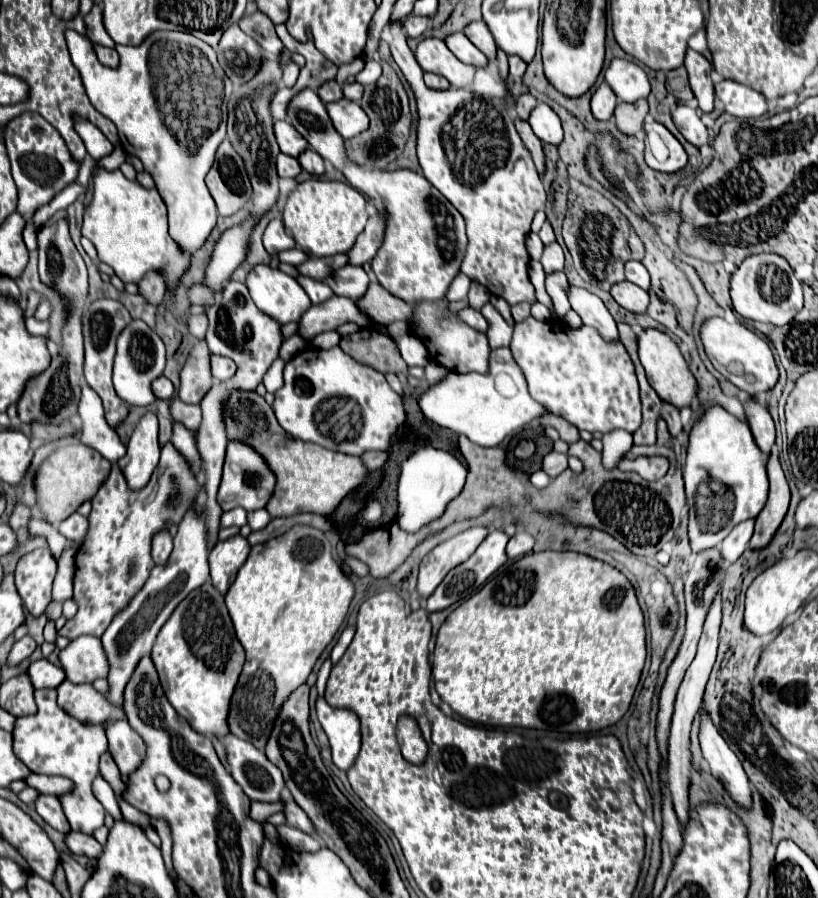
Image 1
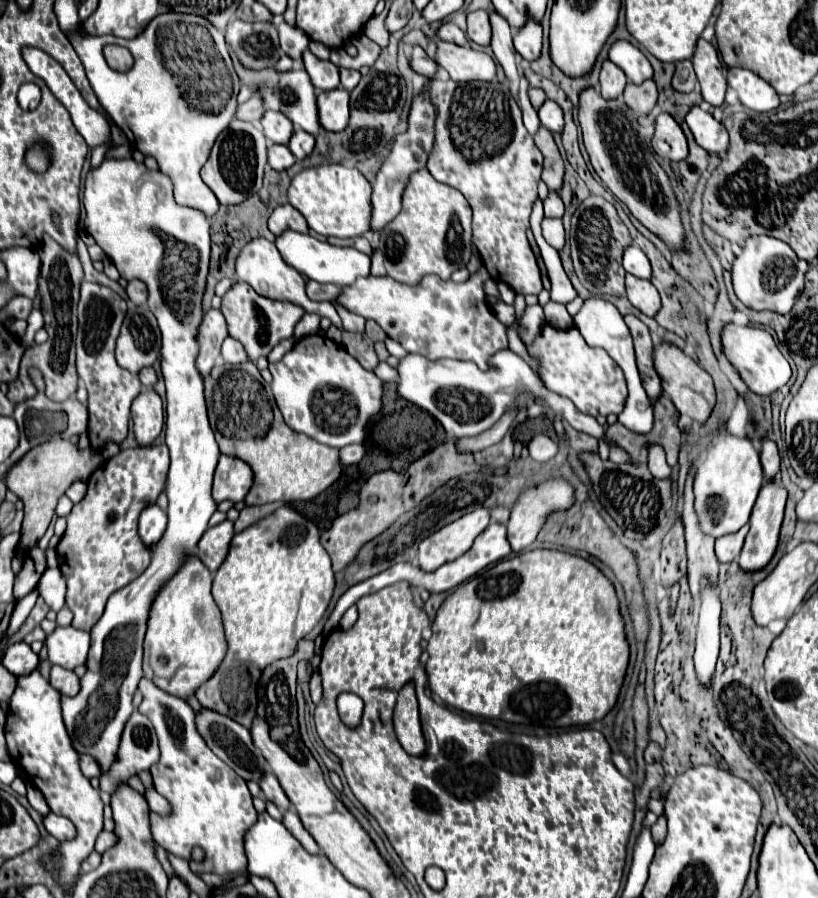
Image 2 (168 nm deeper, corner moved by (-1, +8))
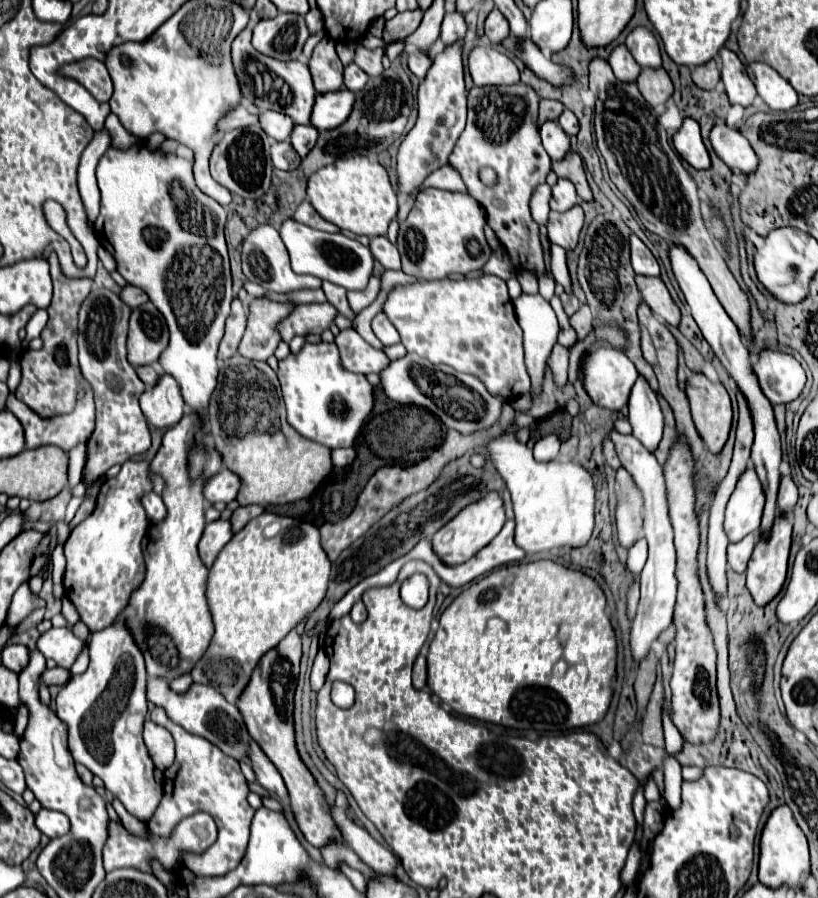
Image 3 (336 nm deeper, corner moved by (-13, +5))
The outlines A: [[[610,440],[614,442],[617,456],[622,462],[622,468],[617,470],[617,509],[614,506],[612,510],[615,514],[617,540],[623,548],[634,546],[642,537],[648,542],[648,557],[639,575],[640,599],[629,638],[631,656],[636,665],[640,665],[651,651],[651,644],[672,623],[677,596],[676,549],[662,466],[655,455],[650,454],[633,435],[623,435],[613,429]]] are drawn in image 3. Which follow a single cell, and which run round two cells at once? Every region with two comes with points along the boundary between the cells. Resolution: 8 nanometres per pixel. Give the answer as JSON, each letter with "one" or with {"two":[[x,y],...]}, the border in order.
{"A":{"two":[[622,466],[633,478],[641,492],[643,499],[643,536]]}}

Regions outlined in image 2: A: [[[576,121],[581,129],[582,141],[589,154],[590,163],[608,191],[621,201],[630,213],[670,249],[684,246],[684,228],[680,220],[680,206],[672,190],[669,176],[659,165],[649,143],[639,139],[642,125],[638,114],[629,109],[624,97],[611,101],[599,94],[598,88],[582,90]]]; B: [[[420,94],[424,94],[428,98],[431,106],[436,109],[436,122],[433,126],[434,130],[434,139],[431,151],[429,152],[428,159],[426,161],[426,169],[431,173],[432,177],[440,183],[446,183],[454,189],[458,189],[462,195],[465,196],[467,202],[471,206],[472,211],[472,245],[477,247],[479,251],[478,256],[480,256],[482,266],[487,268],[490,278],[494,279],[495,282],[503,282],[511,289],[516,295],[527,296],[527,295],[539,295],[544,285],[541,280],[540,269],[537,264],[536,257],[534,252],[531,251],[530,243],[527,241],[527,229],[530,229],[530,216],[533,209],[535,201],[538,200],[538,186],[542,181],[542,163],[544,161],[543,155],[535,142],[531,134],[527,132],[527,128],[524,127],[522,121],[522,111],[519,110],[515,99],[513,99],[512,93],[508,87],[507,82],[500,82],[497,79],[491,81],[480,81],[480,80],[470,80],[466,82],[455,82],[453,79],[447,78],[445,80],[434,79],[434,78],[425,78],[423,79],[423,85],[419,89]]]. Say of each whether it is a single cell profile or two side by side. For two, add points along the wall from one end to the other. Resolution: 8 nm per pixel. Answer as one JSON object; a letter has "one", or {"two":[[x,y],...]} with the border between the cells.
{"A":"one","B":"one"}

